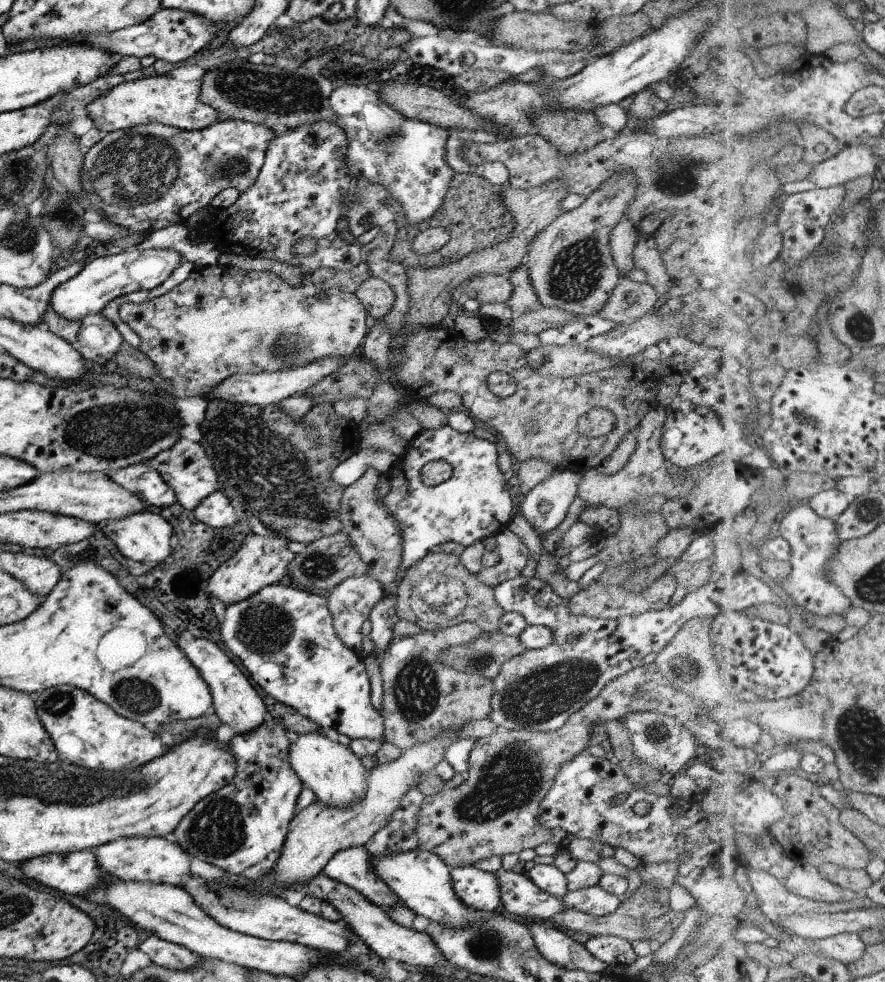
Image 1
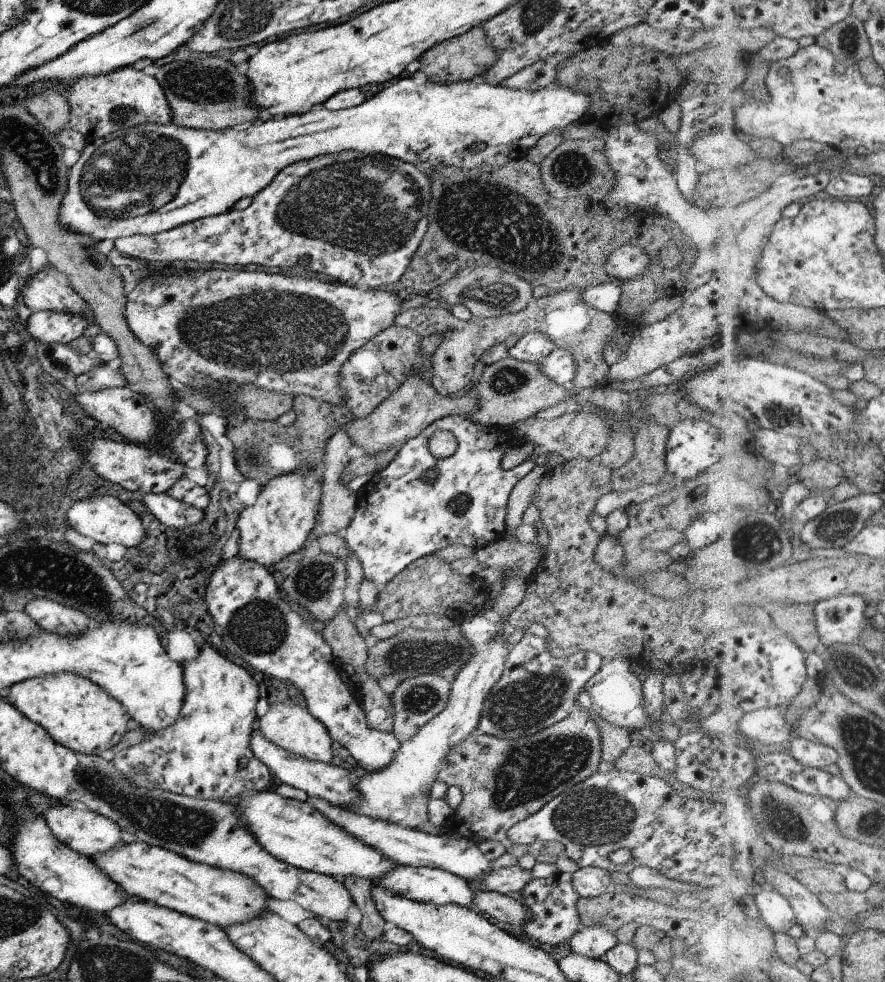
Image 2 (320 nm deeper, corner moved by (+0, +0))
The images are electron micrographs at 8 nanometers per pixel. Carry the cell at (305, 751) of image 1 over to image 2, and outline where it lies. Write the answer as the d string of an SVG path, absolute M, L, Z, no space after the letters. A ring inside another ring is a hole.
M289 701L283 702L283 704L279 704L279 702L271 704L261 718L256 718L255 728L261 732L261 736L265 736L265 740L269 740L271 744L275 744L275 747L281 748L291 755L324 764L333 761L334 753L330 749L333 742L331 736L327 734L323 724L309 715L306 708L299 708Z

